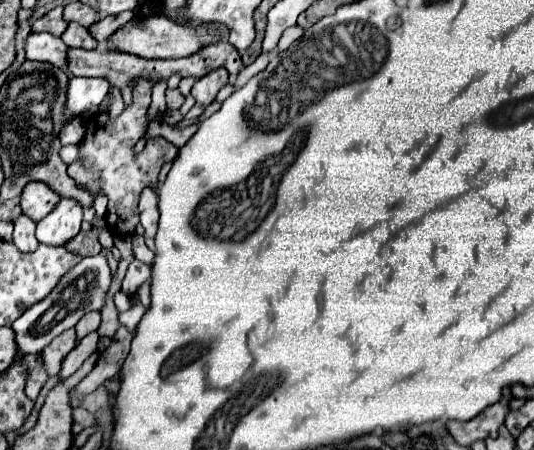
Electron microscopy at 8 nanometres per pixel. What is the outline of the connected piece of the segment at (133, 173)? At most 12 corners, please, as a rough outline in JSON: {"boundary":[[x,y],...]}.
{"boundary":[[153,81],[117,117],[93,115],[69,177],[103,193],[107,227],[133,233],[145,187],[179,153],[145,137]]}

